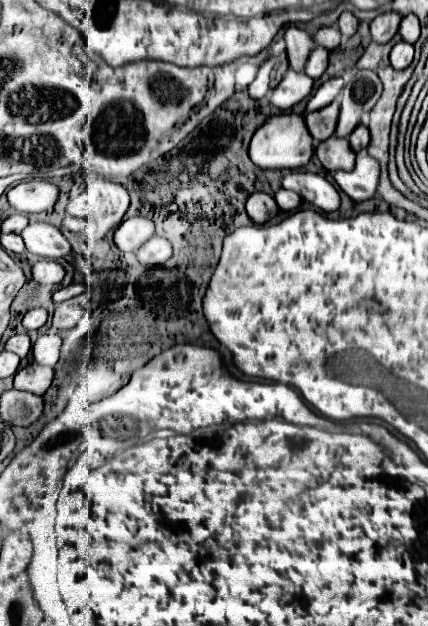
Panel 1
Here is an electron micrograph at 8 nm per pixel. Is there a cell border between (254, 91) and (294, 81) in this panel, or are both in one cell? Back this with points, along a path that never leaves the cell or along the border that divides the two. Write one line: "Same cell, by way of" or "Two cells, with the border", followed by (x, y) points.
Two cells, with the border (268, 97), (268, 95), (270, 95), (270, 93), (281, 83), (283, 76), (287, 73), (287, 70), (289, 70), (290, 67)

